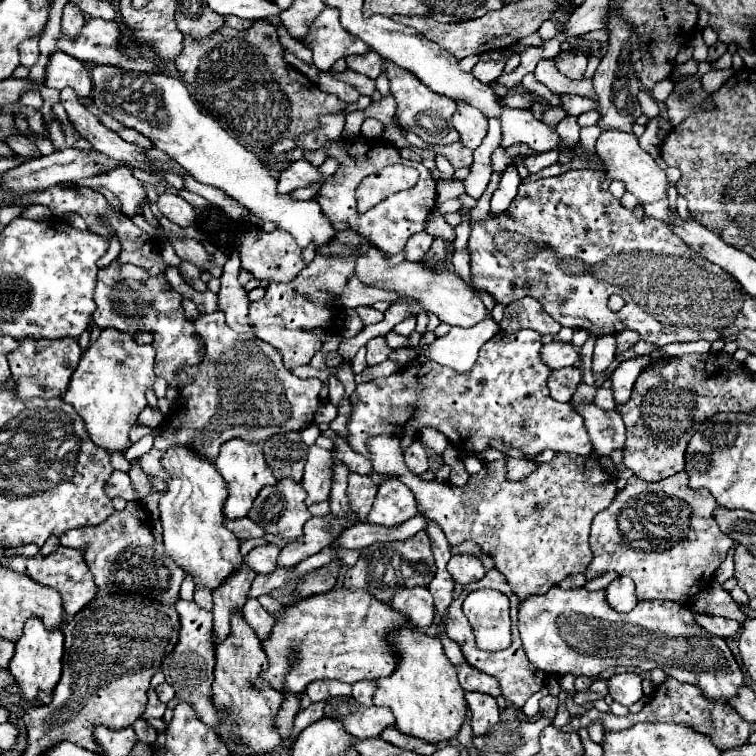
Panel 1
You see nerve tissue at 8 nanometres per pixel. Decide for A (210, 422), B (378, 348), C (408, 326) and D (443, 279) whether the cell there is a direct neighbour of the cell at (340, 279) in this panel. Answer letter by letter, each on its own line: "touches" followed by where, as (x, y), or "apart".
A: touches (275, 349)
B: apart
C: apart
D: touches (356, 255)

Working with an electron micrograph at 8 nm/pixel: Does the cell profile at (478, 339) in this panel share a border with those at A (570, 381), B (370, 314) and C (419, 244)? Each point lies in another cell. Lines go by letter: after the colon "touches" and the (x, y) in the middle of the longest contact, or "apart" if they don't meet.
A: apart
B: apart
C: apart

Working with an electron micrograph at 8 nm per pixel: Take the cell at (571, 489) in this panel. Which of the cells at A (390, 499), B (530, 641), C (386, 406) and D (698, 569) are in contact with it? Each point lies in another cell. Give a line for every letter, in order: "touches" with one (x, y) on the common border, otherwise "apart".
A: touches (410, 490)
B: touches (539, 593)
C: touches (373, 437)
D: touches (590, 531)

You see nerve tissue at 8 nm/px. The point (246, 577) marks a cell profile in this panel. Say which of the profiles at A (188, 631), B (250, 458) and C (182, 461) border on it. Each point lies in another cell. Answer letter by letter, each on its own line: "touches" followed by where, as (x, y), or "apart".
A: touches (212, 626)
B: apart
C: touches (228, 577)

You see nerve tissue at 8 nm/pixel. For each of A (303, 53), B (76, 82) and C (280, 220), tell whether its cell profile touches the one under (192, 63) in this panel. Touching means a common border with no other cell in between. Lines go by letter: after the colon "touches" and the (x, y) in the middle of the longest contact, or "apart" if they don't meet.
A: touches (279, 38)
B: apart
C: touches (199, 105)

